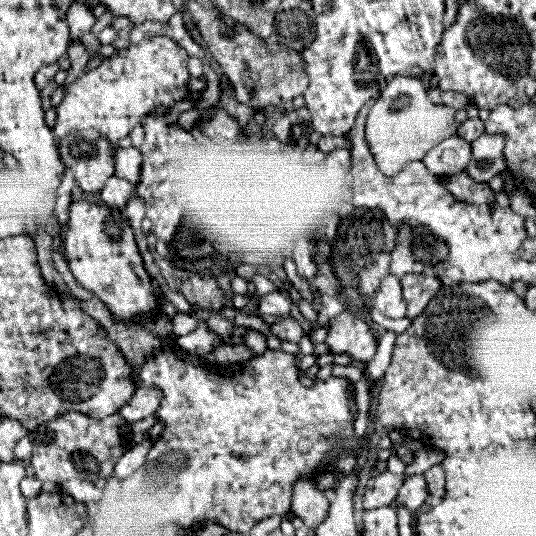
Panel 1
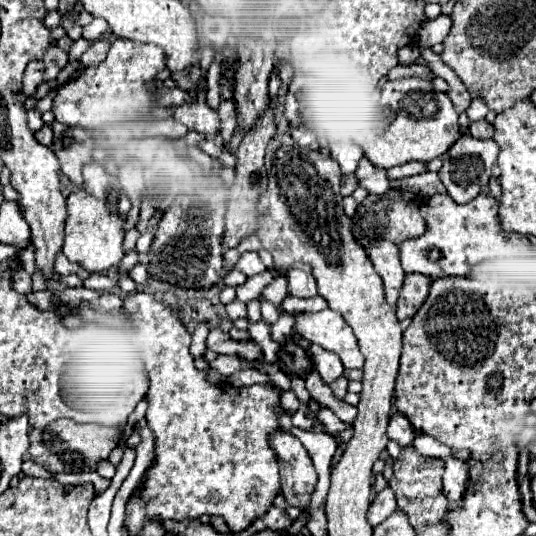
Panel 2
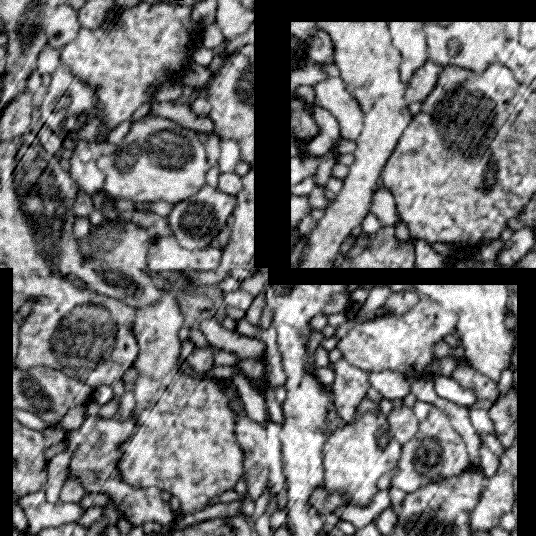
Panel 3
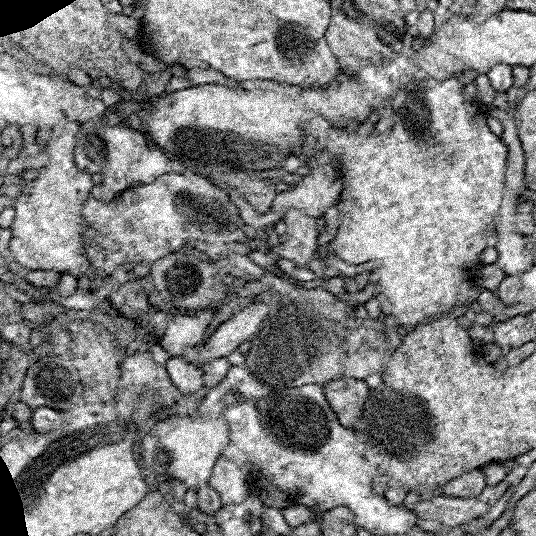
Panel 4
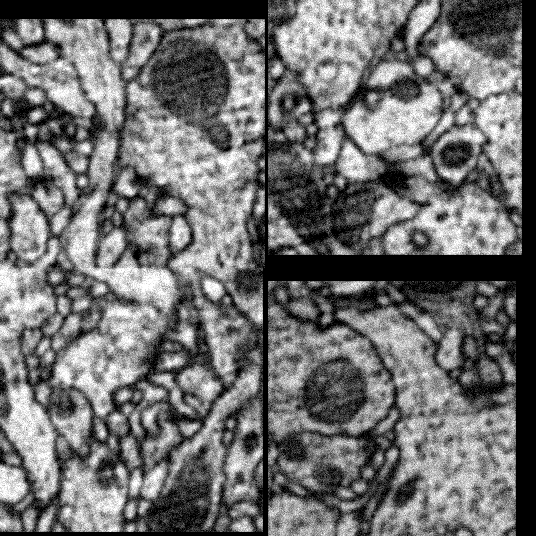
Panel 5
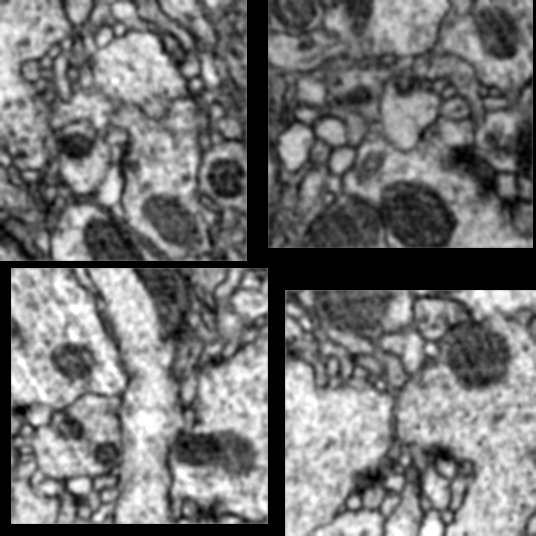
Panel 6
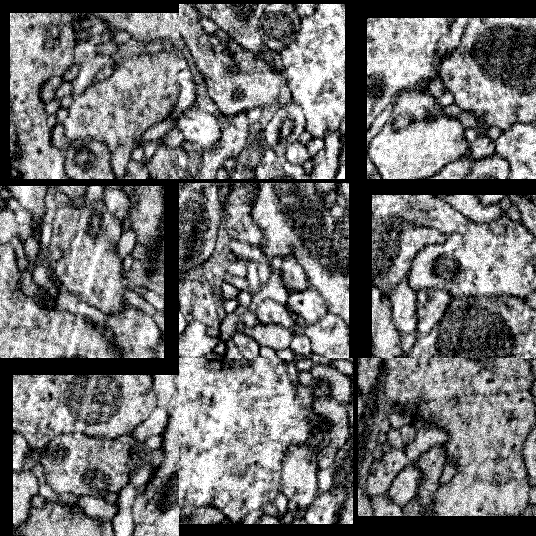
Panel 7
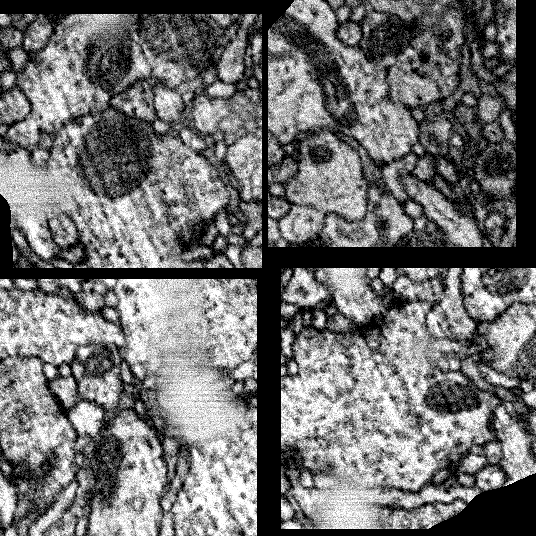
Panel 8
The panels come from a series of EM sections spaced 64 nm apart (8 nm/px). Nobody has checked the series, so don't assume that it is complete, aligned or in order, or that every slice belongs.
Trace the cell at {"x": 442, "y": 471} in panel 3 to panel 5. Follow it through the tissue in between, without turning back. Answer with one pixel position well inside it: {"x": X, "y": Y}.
{"x": 155, "y": 448}

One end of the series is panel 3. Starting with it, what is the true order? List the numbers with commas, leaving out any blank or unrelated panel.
3, 2, 5, 7, 1, 8, 4, 6

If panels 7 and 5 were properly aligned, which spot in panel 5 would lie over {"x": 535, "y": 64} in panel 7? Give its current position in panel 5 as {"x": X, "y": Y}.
{"x": 512, "y": 33}

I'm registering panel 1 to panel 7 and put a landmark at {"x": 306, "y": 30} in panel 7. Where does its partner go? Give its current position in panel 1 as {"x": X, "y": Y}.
{"x": 319, "y": 27}

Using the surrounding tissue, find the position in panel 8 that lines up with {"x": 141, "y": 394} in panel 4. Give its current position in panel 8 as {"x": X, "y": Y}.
{"x": 379, "y": 129}

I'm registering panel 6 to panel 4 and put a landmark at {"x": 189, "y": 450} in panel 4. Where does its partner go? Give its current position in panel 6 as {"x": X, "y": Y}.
{"x": 405, "y": 109}

